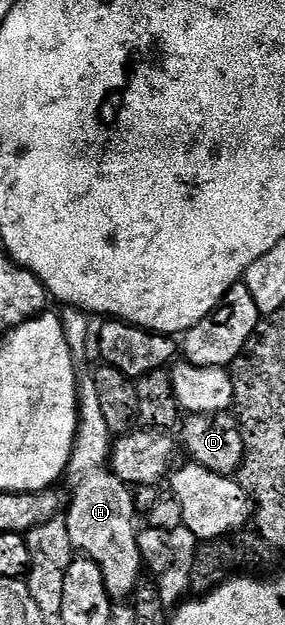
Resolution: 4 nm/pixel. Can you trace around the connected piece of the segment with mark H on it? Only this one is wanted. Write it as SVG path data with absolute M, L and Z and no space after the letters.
M85 376L79 382L79 429L77 442L73 446L73 460L69 463L68 477L73 477L77 487L71 490L71 497L67 507L67 521L69 535L73 541L74 551L80 552L84 557L95 560L103 572L105 587L110 595L117 600L125 600L138 589L138 581L142 577L143 561L141 559L139 544L137 543L138 527L133 527L134 491L119 476L113 474L107 465L111 458L111 435L107 428L107 420L103 420L103 407L99 404L99 396L95 392L95 380L92 376Z

